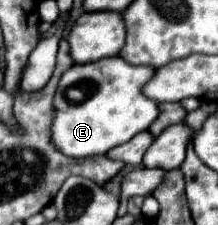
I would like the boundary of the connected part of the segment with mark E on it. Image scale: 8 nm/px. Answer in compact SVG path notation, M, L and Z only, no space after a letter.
M107 57L67 69L59 79L53 97L53 147L67 157L83 159L105 155L109 149L129 141L133 135L147 131L157 117L157 103L147 99L141 93L141 87L151 79L151 75L153 67L129 65L121 57Z

